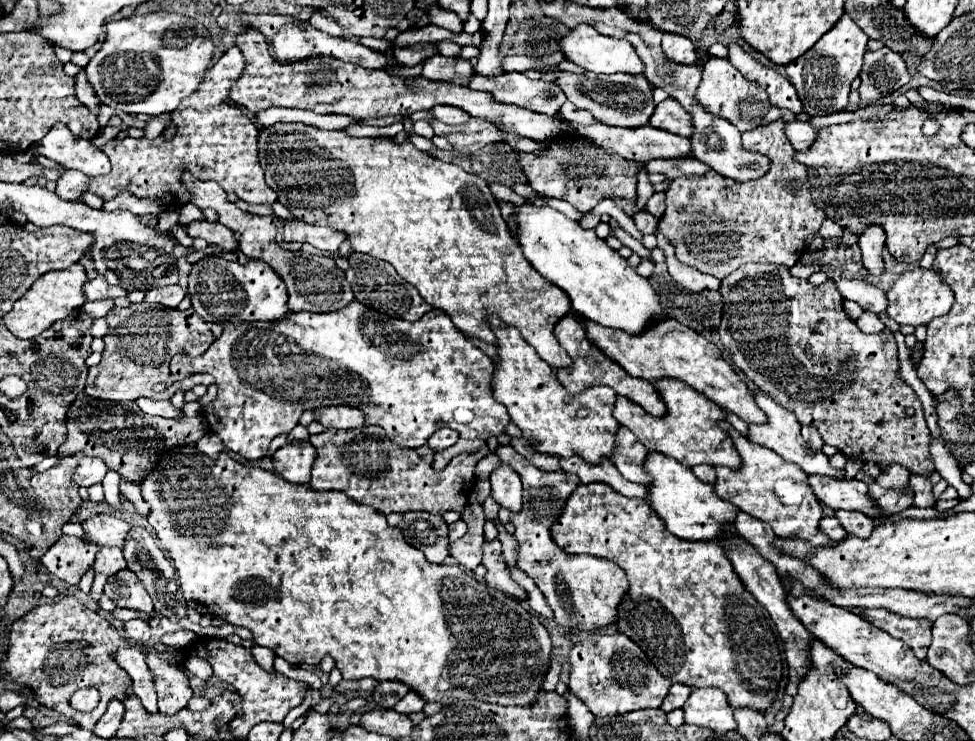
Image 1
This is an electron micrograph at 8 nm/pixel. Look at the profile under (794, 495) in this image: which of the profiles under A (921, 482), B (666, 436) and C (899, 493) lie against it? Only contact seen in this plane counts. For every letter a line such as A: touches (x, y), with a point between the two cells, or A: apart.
A: apart
B: touches (733, 446)
C: apart

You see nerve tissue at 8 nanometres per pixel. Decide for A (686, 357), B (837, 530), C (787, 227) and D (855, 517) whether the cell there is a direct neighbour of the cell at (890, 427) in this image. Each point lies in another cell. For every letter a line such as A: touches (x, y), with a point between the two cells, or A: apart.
A: touches (739, 372)
B: apart
C: touches (756, 263)
D: apart

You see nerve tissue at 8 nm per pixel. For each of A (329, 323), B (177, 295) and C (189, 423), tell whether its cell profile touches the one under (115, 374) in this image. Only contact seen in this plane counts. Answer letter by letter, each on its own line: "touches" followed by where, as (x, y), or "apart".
A: touches (206, 350)
B: touches (160, 305)
C: touches (107, 400)

